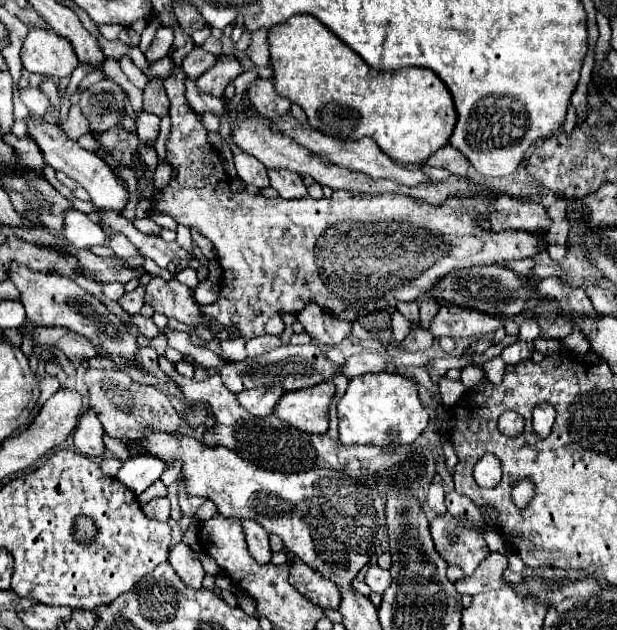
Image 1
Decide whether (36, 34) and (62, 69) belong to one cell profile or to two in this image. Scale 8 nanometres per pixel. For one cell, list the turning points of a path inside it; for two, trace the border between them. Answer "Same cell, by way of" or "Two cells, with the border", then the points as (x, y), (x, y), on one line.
Same cell, by way of (61, 67)

